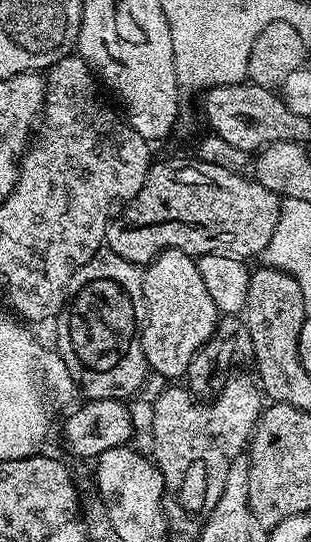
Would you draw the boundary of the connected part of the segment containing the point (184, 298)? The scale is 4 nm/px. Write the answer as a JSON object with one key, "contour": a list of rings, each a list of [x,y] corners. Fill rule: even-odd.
{"contour":[[[165,249],[144,266],[141,282],[147,314],[141,327],[146,366],[161,377],[184,378],[195,351],[211,339],[219,320],[215,303],[211,303],[211,295],[207,295],[207,287],[199,276],[197,262],[183,251]]]}

